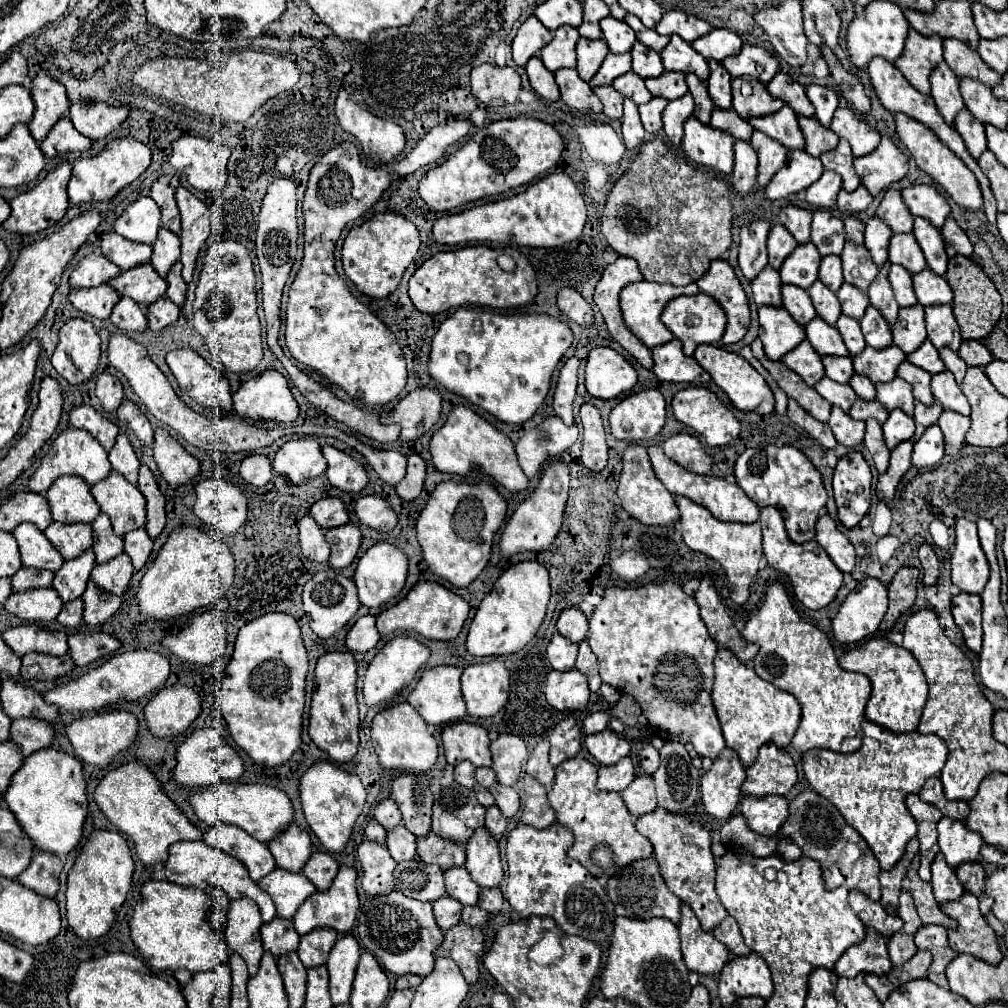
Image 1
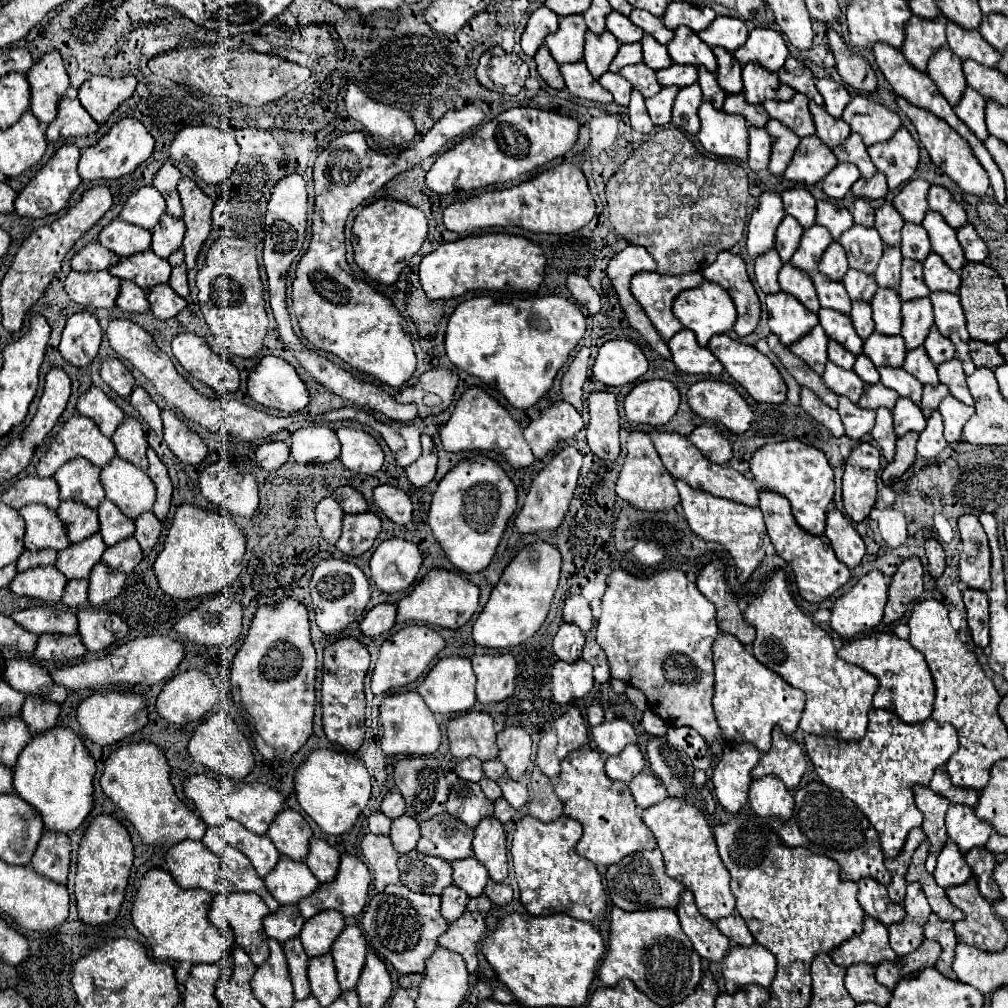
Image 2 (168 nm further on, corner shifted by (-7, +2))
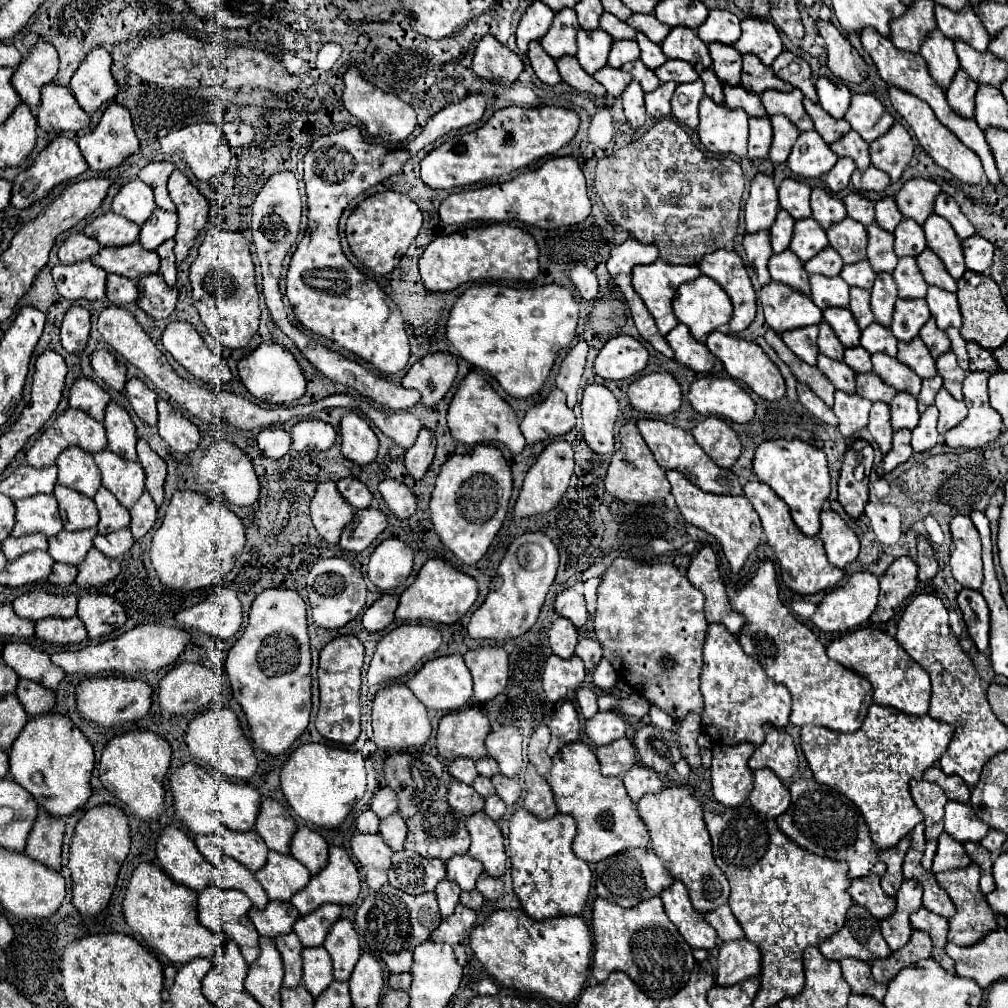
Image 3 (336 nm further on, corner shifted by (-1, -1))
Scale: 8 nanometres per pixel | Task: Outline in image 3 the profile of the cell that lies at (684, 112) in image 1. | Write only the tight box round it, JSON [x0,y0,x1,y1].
[672,81,704,129]

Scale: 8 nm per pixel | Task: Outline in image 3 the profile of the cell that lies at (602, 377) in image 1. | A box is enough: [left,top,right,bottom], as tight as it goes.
[594,335,648,379]

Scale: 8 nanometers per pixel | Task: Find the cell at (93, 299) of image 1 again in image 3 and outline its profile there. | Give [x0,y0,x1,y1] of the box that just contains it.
[52,261,106,301]

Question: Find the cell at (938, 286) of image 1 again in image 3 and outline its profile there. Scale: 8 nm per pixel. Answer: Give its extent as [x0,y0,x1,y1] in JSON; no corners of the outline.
[916,249,956,291]

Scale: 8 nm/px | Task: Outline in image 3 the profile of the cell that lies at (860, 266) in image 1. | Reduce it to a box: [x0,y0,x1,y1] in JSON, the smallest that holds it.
[826,217,868,263]

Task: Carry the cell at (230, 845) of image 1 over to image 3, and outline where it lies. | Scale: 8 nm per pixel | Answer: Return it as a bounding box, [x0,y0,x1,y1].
[194,827,268,873]

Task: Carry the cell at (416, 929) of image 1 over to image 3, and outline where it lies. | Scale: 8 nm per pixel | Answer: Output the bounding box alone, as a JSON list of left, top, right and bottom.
[356,885,440,973]

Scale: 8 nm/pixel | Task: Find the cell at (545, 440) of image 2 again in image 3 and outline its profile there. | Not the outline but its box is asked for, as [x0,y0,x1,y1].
[520,387,576,443]

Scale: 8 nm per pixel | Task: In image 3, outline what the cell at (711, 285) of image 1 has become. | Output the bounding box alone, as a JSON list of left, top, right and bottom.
[700,249,756,333]

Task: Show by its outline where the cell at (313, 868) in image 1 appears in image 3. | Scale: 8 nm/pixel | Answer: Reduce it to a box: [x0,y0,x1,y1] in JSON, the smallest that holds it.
[290,827,328,875]

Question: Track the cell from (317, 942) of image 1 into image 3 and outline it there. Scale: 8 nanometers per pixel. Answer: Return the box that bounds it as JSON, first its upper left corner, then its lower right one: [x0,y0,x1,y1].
[294,905,342,947]

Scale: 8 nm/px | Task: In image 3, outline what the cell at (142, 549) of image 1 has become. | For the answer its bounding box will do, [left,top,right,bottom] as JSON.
[130,491,156,539]

